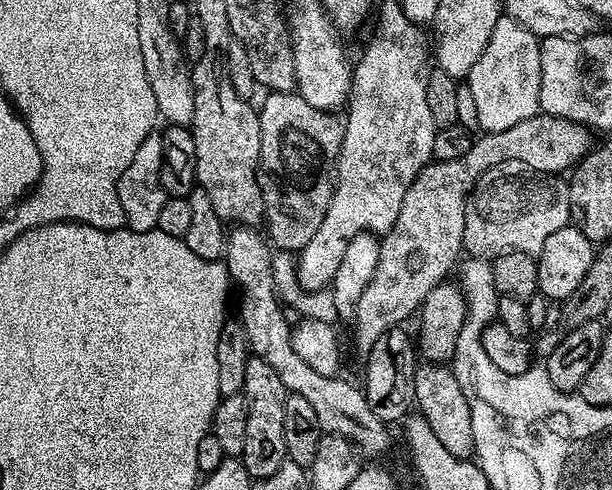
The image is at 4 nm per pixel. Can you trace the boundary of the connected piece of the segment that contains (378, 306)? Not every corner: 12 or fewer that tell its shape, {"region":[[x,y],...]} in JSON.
{"region":[[539,112],[424,165],[353,311],[361,355],[454,272],[488,169],[561,175],[590,130]]}

